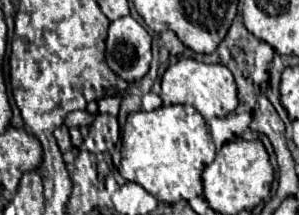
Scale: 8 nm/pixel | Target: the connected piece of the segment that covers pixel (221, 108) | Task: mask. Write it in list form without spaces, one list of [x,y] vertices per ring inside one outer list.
[[[180,59],[176,65],[170,65],[166,69],[166,73],[161,77],[160,97],[164,101],[164,105],[192,105],[206,121],[212,117],[226,117],[230,115],[236,107],[238,107],[238,95],[236,95],[236,83],[234,83],[234,75],[226,65],[208,65],[208,63],[200,63],[196,59]]]

